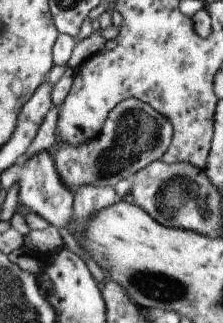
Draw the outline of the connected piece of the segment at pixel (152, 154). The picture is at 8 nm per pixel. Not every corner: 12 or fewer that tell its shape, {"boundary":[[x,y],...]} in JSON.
{"boundary":[[138,99],[98,137],[58,143],[60,183],[114,189],[162,159],[172,127]]}

